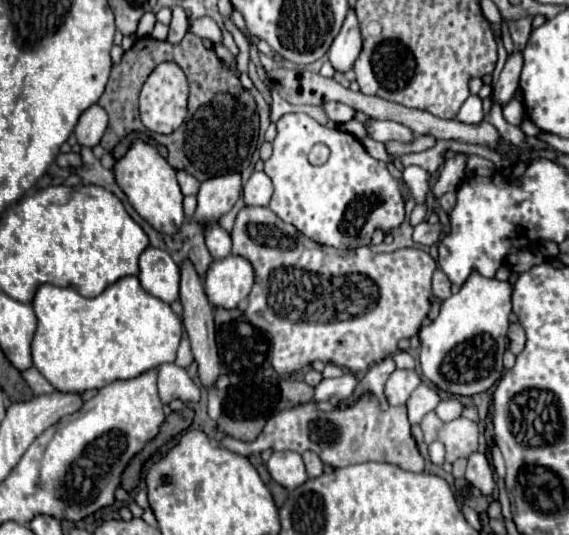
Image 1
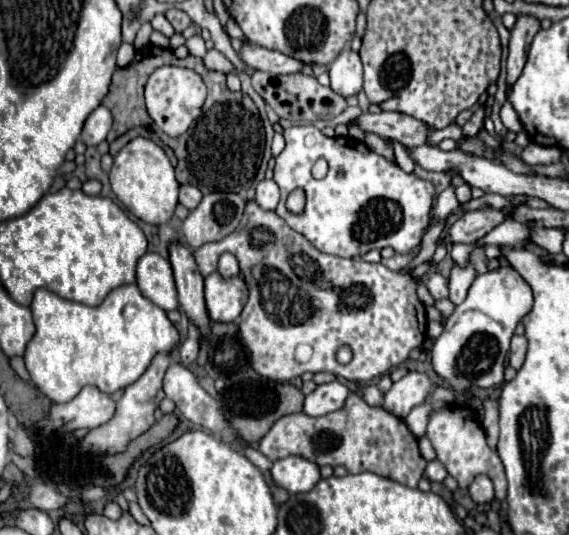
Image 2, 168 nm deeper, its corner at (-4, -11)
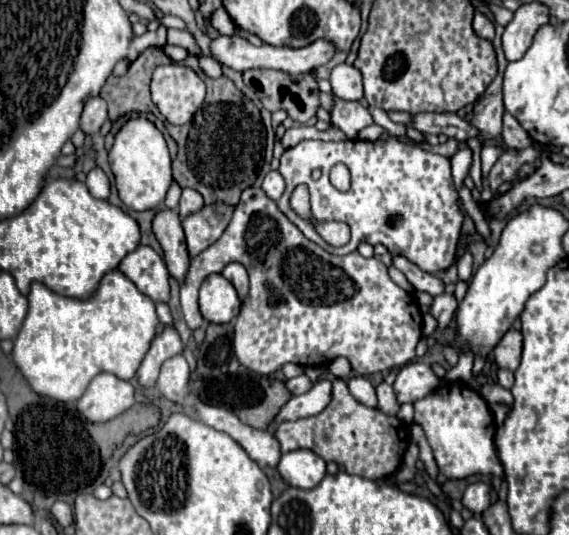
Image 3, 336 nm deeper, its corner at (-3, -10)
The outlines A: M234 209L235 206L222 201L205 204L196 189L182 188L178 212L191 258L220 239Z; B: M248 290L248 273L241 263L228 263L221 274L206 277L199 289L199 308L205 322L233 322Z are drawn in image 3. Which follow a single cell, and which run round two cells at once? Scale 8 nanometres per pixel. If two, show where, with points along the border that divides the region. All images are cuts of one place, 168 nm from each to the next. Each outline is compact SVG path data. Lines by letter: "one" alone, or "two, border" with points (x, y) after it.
A: two, border (205, 204), (193, 211), (182, 219)
B: two, border (221, 273), (235, 288), (237, 295), (242, 300)

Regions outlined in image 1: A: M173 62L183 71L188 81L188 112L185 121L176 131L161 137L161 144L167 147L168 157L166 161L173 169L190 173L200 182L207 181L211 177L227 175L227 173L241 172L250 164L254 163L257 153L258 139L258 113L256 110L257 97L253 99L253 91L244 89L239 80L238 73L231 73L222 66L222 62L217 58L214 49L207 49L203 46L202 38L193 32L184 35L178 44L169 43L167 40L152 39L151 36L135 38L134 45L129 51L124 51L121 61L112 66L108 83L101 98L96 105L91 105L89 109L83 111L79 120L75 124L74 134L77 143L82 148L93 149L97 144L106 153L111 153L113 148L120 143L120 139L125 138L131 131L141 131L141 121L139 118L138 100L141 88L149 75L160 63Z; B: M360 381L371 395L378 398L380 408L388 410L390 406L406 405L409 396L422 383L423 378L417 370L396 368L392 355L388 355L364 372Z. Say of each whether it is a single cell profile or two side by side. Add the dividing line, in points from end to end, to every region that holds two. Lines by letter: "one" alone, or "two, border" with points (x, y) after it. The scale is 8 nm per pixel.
A: two, border (96, 104), (107, 114), (107, 126), (100, 138), (100, 142)
B: two, border (396, 368), (386, 378), (383, 386), (383, 397), (389, 406)

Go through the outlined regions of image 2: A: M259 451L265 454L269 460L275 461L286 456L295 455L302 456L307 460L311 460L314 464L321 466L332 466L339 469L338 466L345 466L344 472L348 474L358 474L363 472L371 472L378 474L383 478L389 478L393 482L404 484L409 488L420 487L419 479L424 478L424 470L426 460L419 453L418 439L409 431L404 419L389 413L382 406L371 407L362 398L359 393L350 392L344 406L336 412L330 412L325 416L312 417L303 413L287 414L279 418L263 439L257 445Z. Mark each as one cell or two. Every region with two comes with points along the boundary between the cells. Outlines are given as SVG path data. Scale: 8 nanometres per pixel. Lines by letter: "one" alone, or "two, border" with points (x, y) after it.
A: one

